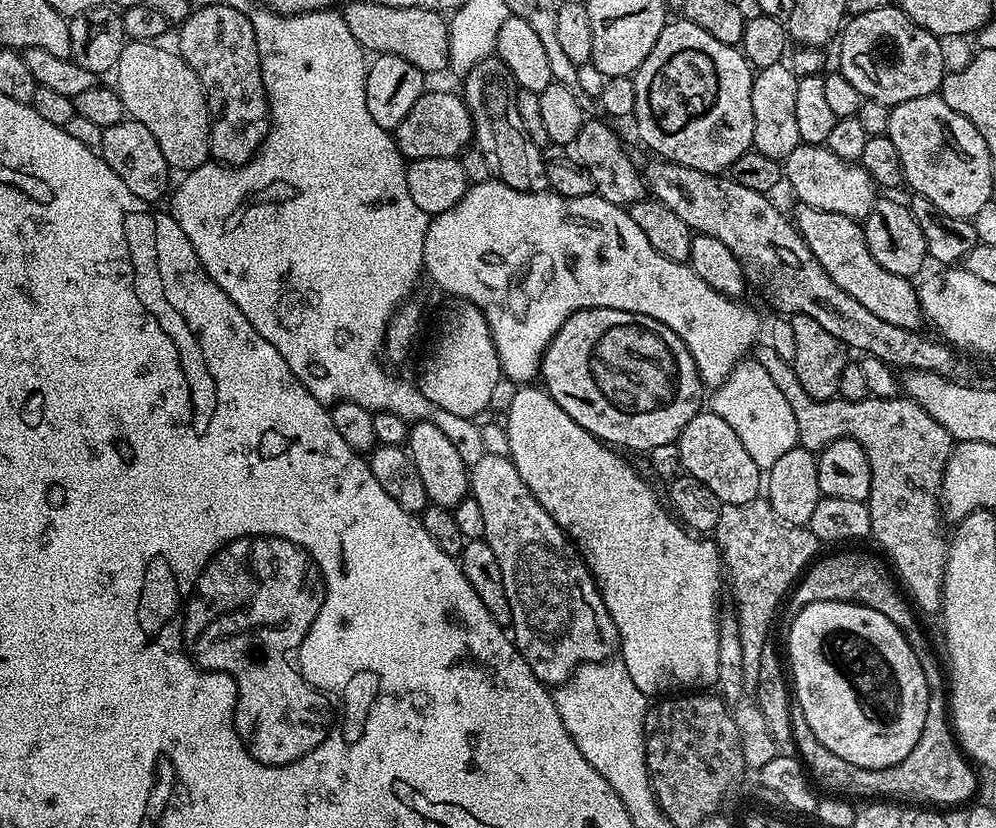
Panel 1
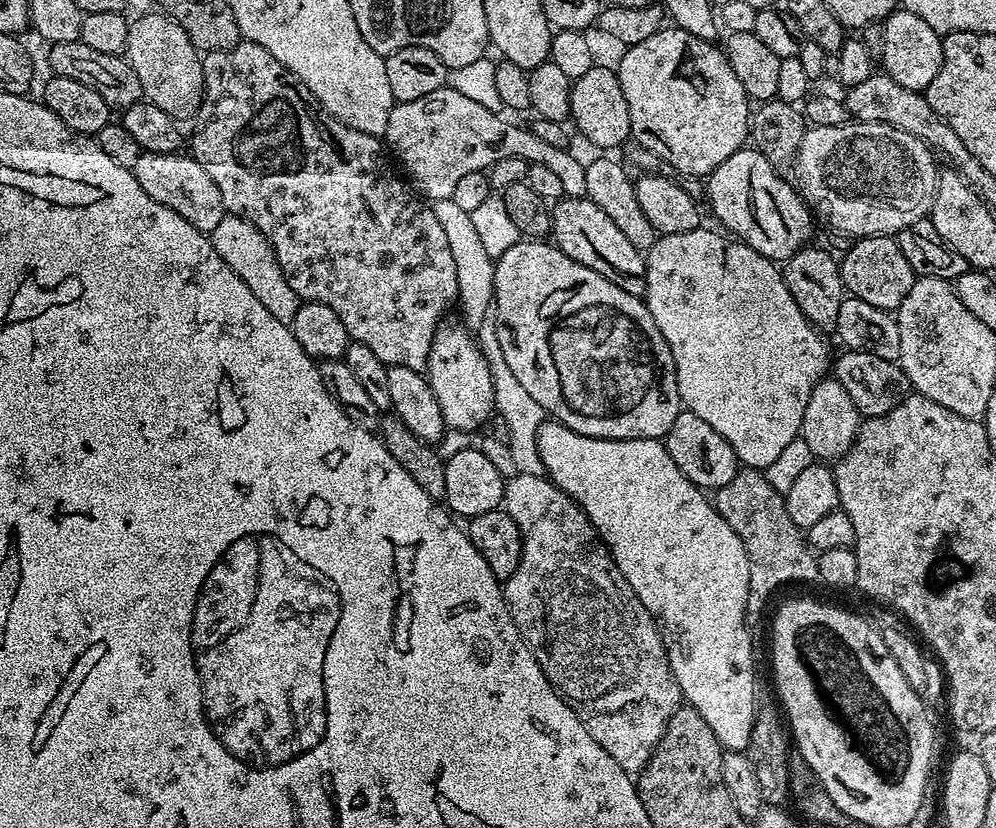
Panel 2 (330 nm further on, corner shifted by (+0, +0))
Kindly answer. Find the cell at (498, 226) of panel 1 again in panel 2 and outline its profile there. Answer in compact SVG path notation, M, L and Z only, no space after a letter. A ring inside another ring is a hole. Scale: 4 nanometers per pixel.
M707 226L695 228L686 234L660 236L646 253L644 296L648 312L654 318L654 326L658 326L658 330L662 330L662 338L666 338L666 342L674 354L681 405L687 411L698 414L698 418L704 419L709 426L714 426L714 430L718 430L718 434L722 434L722 438L726 438L726 442L730 442L737 461L743 467L763 470L770 466L770 462L774 462L774 458L778 458L778 454L782 454L782 450L786 450L786 446L790 446L790 442L794 442L800 436L802 414L806 414L806 402L810 402L810 394L816 383L825 379L827 372L824 371L827 368L829 371L830 356L828 360L828 344L820 337L823 335L804 317L798 302L794 302L784 281L783 271L773 261L755 252L749 244L735 238L728 239L723 240L718 233L711 232Z

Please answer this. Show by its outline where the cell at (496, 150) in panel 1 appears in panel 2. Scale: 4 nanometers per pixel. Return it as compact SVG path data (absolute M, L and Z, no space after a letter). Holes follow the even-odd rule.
M578 197L561 198L555 201L551 213L550 236L556 247L562 250L562 254L574 258L574 262L582 262L582 266L590 266L590 270L602 274L602 278L626 290L626 294L644 296L645 253L639 252L634 242L629 242L626 234L622 234L622 230L618 230L618 226L614 226L614 222L610 222L610 217L603 210L598 210L598 206L594 206L592 200Z

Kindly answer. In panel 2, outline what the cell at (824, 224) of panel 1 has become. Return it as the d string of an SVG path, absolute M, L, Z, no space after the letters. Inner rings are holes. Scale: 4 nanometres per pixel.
M751 146L730 154L712 171L706 180L706 196L707 192L713 214L732 231L729 233L770 261L786 261L811 241L814 216L803 195Z

